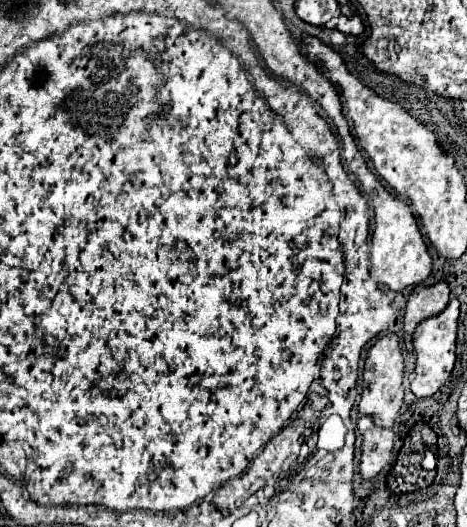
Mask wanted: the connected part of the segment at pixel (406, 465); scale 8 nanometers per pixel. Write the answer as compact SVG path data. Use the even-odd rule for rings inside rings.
M422 422L410 428L408 436L404 438L404 446L398 452L396 464L388 472L386 484L394 494L416 492L432 484L436 474L420 468L420 460L424 458L426 450L436 450L436 434L428 424Z

